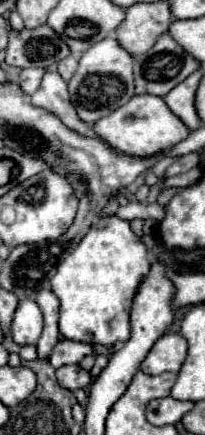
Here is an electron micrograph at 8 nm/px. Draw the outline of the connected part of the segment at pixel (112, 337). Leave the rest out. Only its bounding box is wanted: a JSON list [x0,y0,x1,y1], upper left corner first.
[51,215,149,347]

